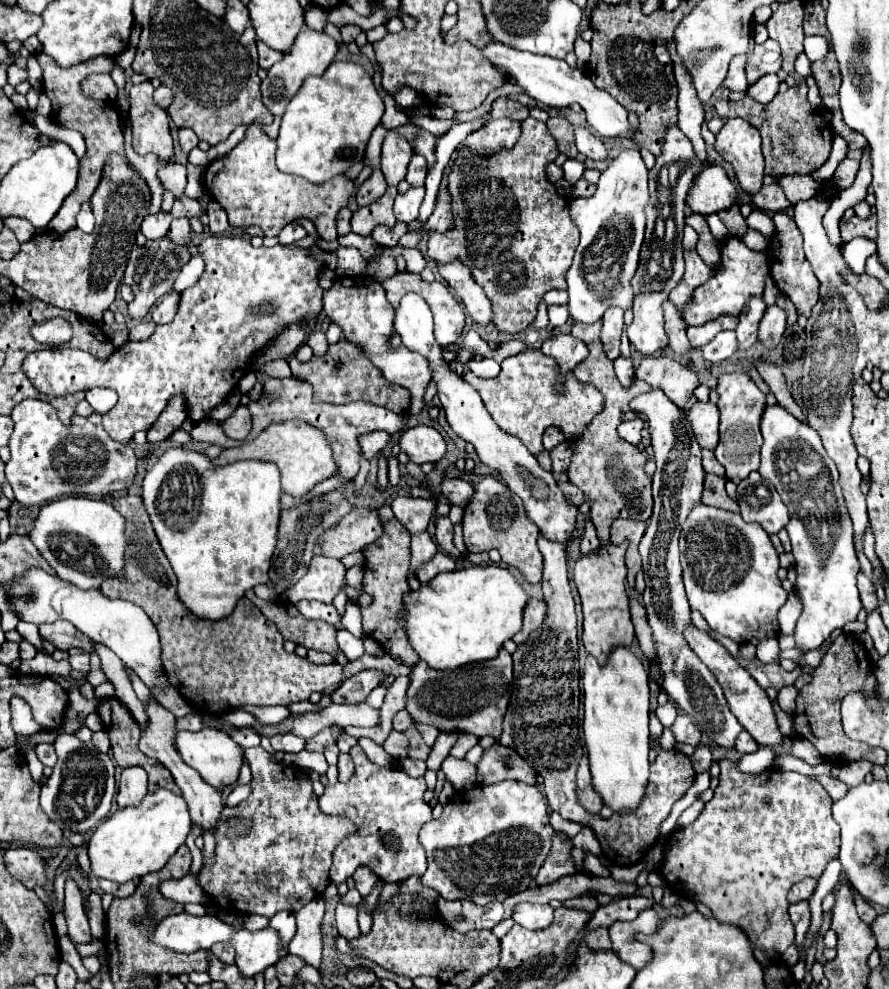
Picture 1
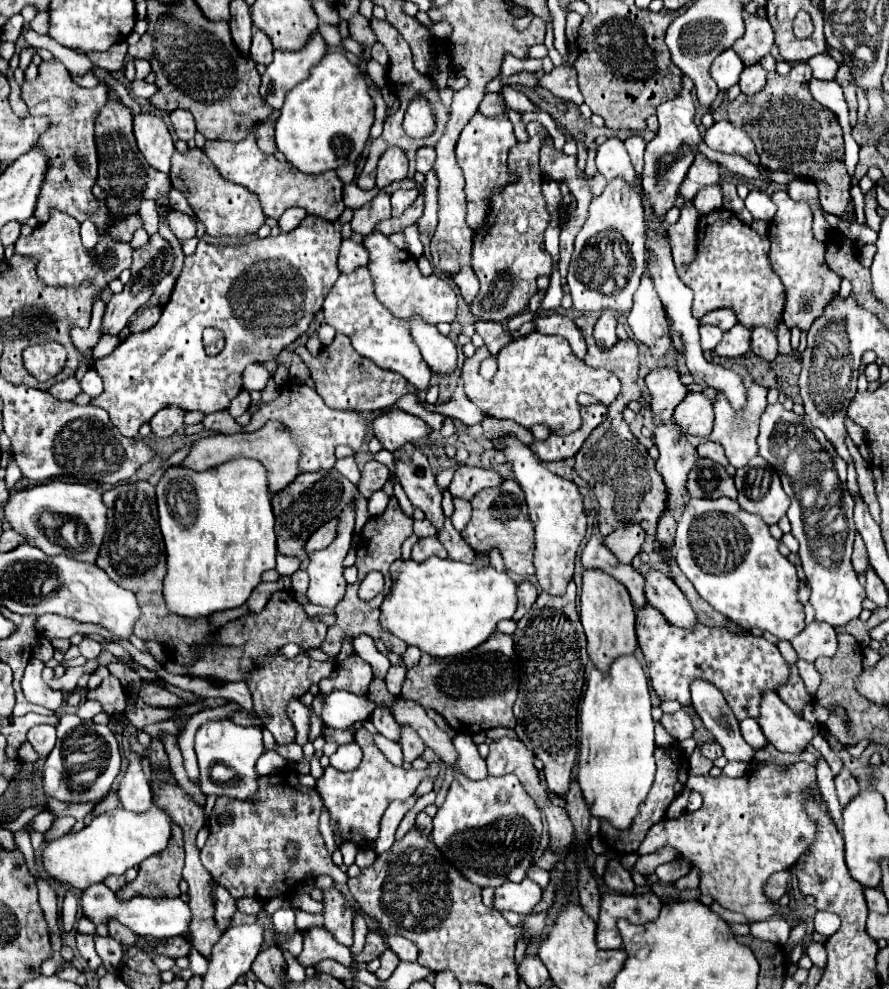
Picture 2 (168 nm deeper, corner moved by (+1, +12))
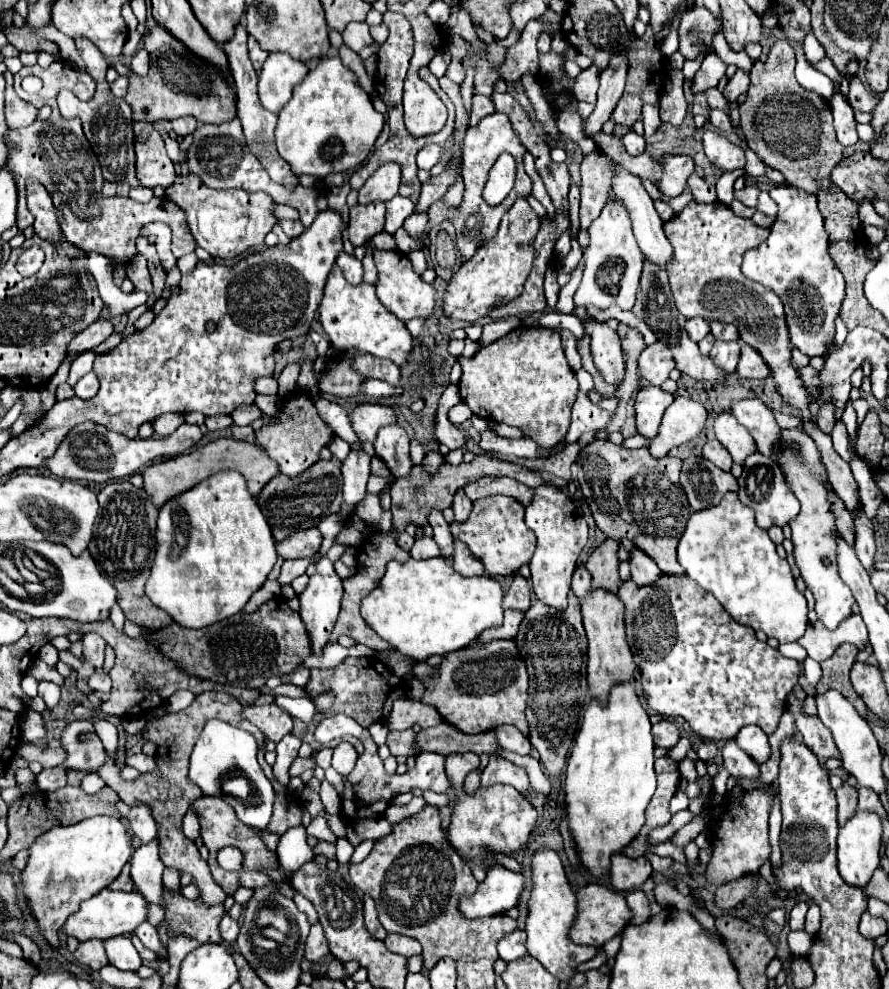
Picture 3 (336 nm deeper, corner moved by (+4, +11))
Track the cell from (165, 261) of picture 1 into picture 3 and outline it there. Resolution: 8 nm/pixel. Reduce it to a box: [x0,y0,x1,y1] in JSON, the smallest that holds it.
[69,319,113,353]

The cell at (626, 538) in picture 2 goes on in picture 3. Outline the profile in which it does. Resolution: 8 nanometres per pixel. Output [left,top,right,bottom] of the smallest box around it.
[585,539,621,593]

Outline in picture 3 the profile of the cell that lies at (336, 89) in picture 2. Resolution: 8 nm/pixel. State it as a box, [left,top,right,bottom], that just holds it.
[275,57,383,177]

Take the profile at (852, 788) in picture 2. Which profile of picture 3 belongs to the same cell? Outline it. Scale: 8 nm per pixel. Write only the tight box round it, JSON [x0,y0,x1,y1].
[837,783,857,823]

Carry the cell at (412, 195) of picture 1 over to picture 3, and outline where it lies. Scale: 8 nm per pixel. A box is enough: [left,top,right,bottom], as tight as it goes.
[385,195,413,233]

